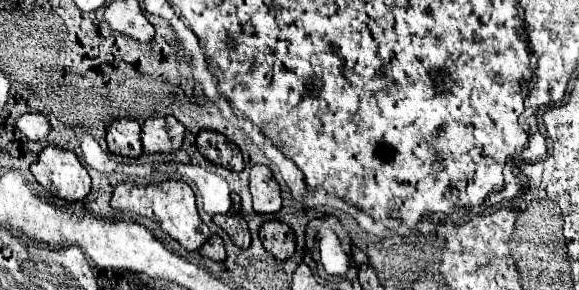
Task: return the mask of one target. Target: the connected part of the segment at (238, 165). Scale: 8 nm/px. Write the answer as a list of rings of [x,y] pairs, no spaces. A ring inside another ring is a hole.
[[[200,131],[196,137],[196,145],[208,161],[212,161],[224,169],[230,169],[230,171],[244,169],[244,159],[242,159],[240,149],[234,143],[228,143],[222,133]]]

